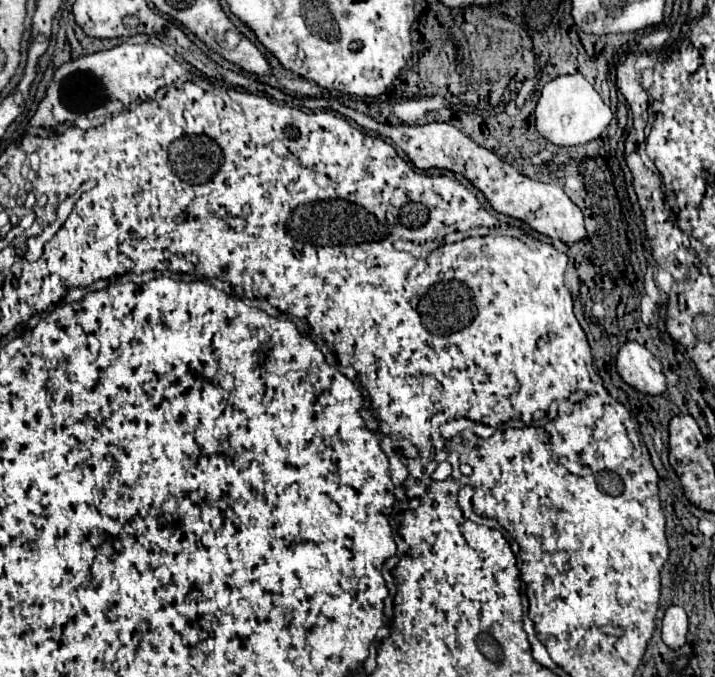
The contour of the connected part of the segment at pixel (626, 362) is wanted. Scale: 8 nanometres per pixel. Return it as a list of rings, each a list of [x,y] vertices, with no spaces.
[[[626,342],[616,356],[616,370],[626,384],[644,394],[666,392],[666,378],[660,370],[660,362],[638,342]]]

